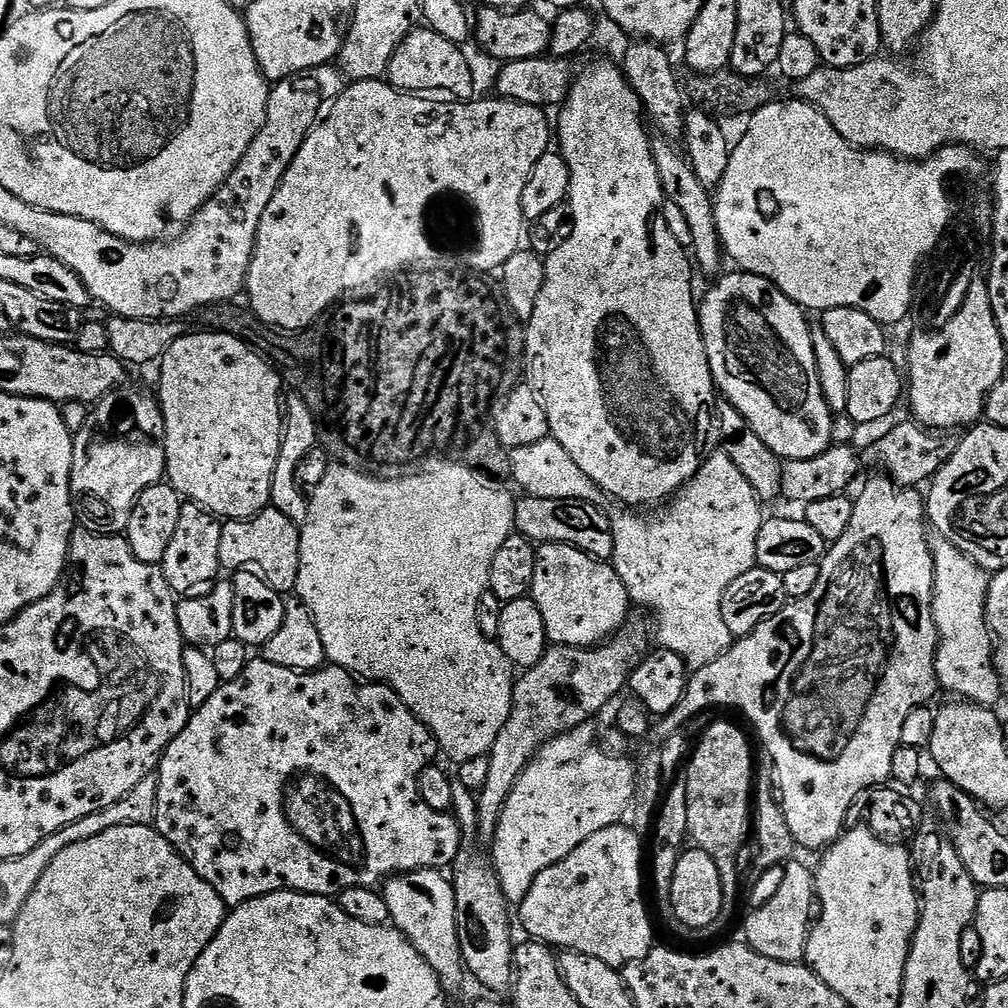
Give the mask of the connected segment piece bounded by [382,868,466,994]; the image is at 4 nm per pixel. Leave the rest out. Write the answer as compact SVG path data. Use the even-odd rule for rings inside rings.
M419 868L413 872L398 872L388 877L382 885L382 895L386 902L386 910L390 910L390 921L400 933L412 943L422 954L422 958L434 970L434 974L440 980L445 993L452 994L464 984L466 969L462 950L458 942L458 926L456 925L456 895L451 879L439 868Z

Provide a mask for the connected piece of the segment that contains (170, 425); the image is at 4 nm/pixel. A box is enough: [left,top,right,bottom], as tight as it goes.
[158,330,284,520]

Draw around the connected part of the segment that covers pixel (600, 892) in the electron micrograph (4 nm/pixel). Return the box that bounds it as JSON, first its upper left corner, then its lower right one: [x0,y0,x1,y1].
[518,823,654,970]

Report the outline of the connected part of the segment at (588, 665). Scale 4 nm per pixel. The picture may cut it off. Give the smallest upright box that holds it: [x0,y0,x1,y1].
[476,618,650,838]

